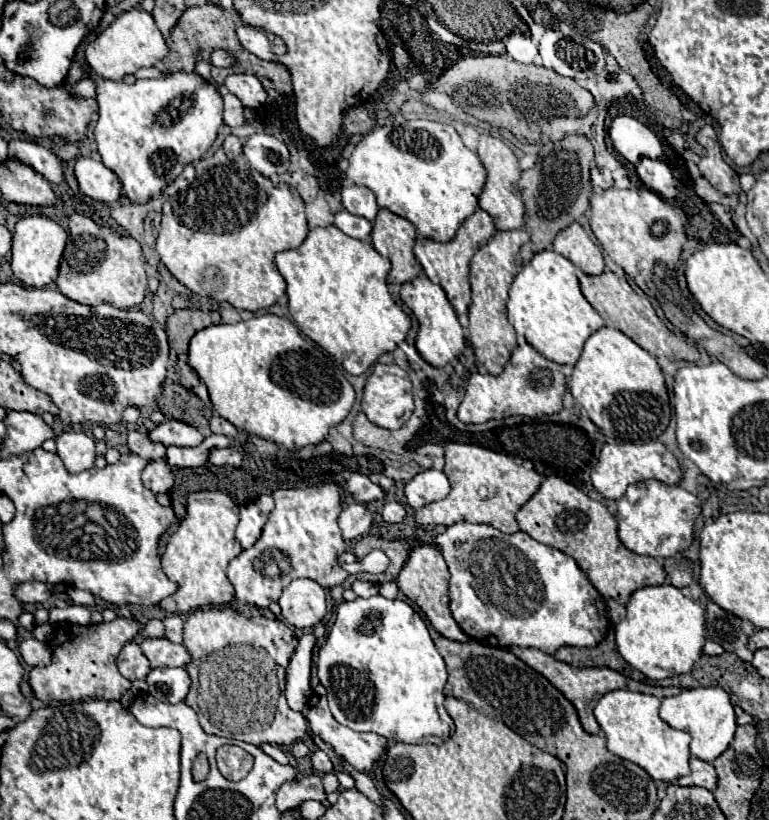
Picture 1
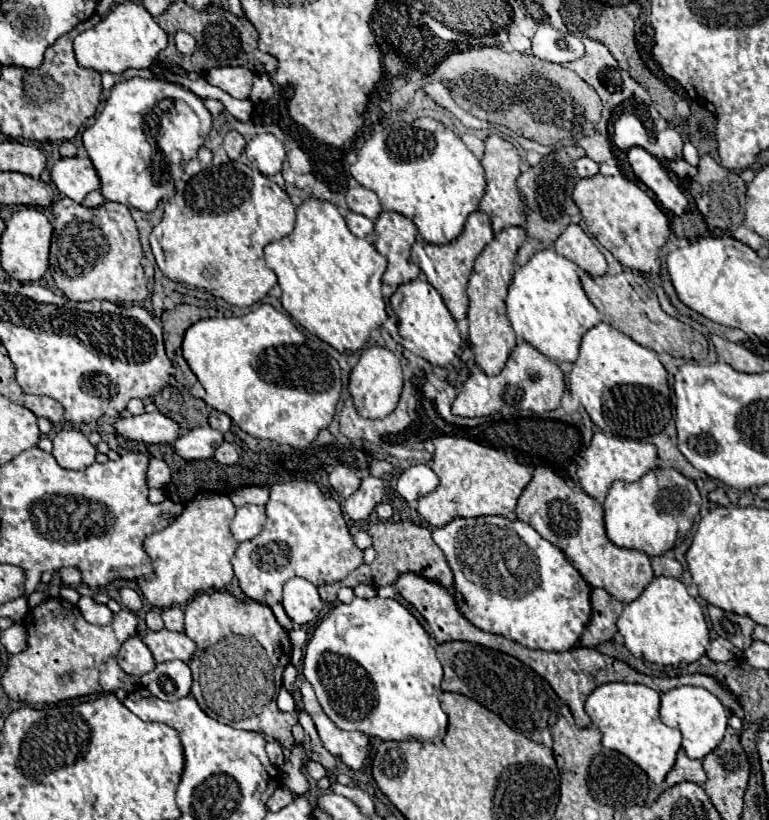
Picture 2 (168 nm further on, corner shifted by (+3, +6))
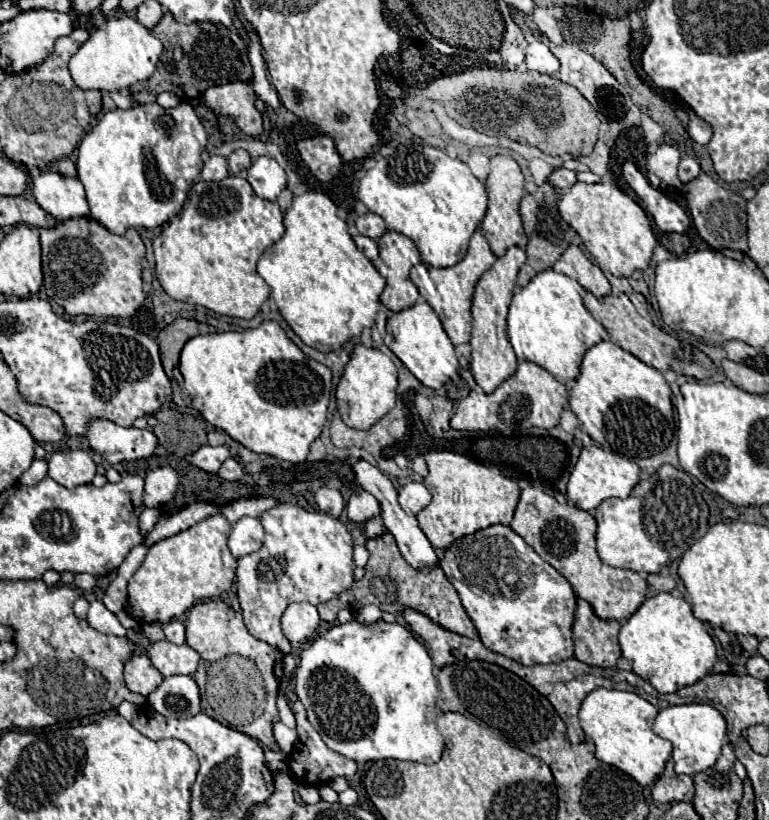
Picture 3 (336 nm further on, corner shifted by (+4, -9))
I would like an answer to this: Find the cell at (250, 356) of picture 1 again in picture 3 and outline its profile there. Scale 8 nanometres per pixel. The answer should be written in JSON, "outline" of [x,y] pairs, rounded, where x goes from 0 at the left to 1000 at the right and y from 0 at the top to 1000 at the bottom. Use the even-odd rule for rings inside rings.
{"outline":[[[343,391],[333,401],[255,409],[234,430],[234,455],[239,472],[250,482],[250,494],[278,521],[294,526],[304,538],[330,552],[354,555],[375,565],[395,565],[403,540],[424,516],[424,499],[432,479],[432,455],[419,443],[398,435],[359,391]]]}

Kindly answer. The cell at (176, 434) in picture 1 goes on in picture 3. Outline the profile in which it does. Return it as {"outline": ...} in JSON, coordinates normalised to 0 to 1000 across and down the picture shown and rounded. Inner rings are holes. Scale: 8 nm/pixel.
{"outline":[[[120,511],[112,523],[112,535],[117,548],[130,552],[143,567],[190,560],[205,543],[203,530],[198,530],[195,523],[156,521],[140,511]]]}

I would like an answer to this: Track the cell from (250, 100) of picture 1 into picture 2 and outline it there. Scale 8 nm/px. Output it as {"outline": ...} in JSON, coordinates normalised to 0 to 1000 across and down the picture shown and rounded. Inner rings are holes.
{"outline":[[[287,80],[277,83],[269,90],[269,100],[293,110],[303,120],[324,120],[326,105],[329,105],[329,88],[316,80]]]}

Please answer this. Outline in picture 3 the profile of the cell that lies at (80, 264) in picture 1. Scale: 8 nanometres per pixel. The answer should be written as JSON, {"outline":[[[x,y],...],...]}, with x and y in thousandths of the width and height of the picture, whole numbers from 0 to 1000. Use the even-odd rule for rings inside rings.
{"outline":[[[99,265],[75,272],[70,279],[52,279],[57,350],[91,387],[169,387],[187,370],[185,316],[190,301],[177,279],[148,287],[117,265]]]}

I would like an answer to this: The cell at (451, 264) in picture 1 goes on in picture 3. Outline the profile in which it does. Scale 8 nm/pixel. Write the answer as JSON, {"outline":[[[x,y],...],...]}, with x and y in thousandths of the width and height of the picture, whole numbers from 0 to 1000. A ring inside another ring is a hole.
{"outline":[[[619,282],[611,291],[611,301],[606,313],[590,323],[590,326],[580,326],[580,328],[559,328],[557,324],[546,321],[533,329],[533,340],[541,350],[544,357],[557,367],[557,372],[567,379],[567,384],[575,391],[575,399],[580,404],[580,409],[585,411],[588,421],[598,421],[606,418],[611,413],[611,396],[614,396],[614,384],[611,384],[611,374],[614,374],[614,357],[616,350],[624,340],[624,335],[637,328],[637,323],[642,323],[645,311],[637,306],[637,299],[632,294],[632,289],[627,287],[627,282]]]}

